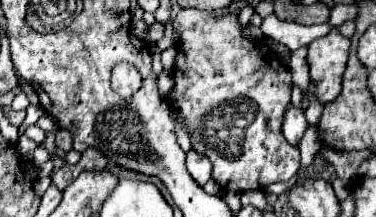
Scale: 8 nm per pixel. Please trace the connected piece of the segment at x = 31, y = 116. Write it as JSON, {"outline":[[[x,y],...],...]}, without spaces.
{"outline":[[[30,104],[26,109],[26,118],[24,122],[18,127],[18,135],[21,137],[26,129],[37,122],[37,120],[43,115],[44,110],[40,105]]]}

